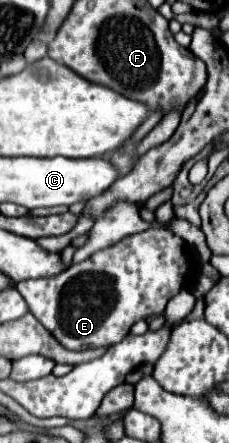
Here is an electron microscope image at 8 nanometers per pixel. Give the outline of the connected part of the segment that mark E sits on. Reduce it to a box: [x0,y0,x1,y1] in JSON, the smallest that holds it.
[17,228,195,350]

